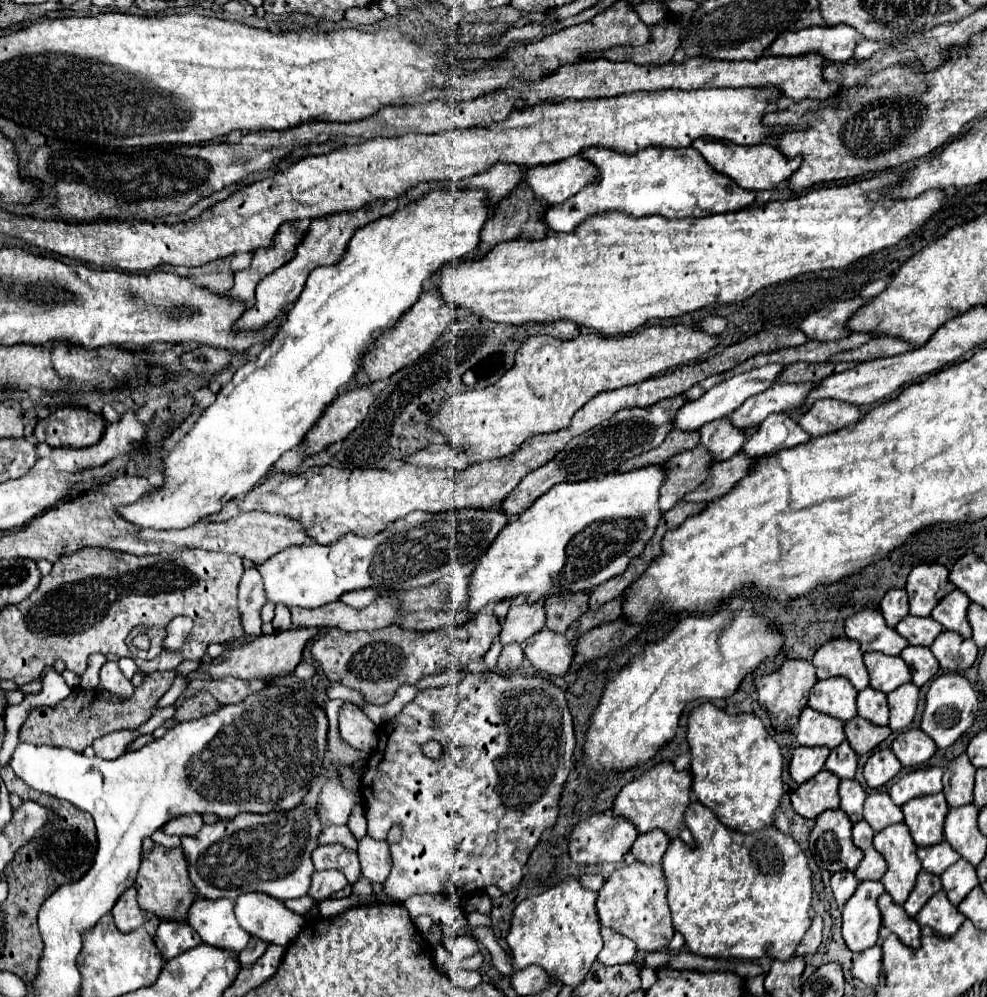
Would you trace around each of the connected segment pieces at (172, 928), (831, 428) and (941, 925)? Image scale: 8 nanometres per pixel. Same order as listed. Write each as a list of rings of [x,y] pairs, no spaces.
[[[162,920],[156,930],[156,946],[162,952],[164,960],[170,960],[198,944],[202,944],[198,932],[190,928],[188,922],[176,922],[176,920]]]
[[[820,400],[818,404],[814,404],[814,408],[810,408],[810,412],[806,412],[806,416],[802,416],[802,420],[798,420],[798,424],[802,426],[802,430],[816,438],[846,428],[860,418],[862,412],[858,410],[858,406],[842,404],[838,400]]]
[[[942,890],[938,892],[938,896],[934,896],[934,900],[930,900],[930,904],[926,904],[926,908],[922,908],[922,912],[918,912],[914,920],[920,926],[930,926],[942,936],[952,936],[966,918],[954,904],[950,904],[946,892]]]

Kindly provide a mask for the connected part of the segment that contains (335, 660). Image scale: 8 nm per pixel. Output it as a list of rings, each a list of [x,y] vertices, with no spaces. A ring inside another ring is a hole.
[[[478,612],[462,626],[446,626],[434,632],[410,632],[406,628],[388,626],[374,632],[344,632],[330,628],[326,636],[312,646],[312,656],[320,662],[330,682],[340,682],[348,688],[360,690],[370,704],[386,704],[402,684],[416,684],[420,678],[440,674],[446,668],[466,668],[468,662],[484,656],[500,632],[496,614]]]

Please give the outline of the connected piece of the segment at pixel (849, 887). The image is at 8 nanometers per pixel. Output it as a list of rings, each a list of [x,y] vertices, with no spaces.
[[[842,870],[838,874],[832,874],[832,882],[830,884],[832,884],[832,892],[834,892],[834,898],[836,898],[838,906],[842,908],[852,898],[852,894],[856,892],[858,880],[856,880],[856,876],[850,870]]]

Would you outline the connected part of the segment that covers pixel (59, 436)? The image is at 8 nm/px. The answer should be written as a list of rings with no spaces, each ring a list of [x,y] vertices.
[[[68,406],[56,408],[48,418],[40,420],[34,436],[38,442],[46,442],[52,448],[86,448],[94,446],[106,428],[102,414],[94,414],[88,408]]]

